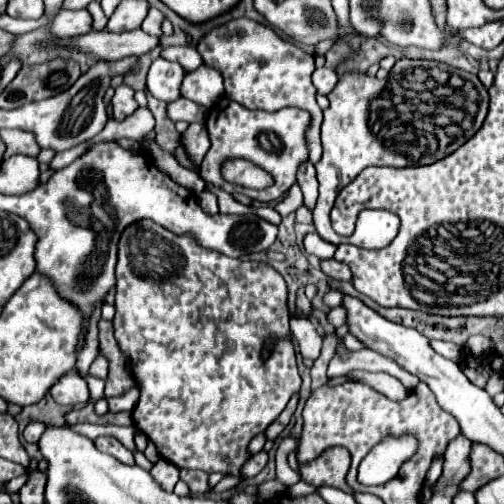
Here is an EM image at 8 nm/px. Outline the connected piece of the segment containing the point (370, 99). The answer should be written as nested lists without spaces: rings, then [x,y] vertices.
[[[409,58],[397,60],[385,80],[369,76],[367,72],[357,72],[357,70],[345,72],[327,98],[331,100],[331,104],[327,110],[323,110],[323,124],[321,124],[323,156],[315,164],[317,180],[319,180],[319,198],[313,210],[313,224],[317,228],[317,234],[323,240],[331,244],[349,243],[365,250],[379,250],[389,246],[399,232],[399,220],[393,212],[364,209],[357,218],[355,232],[351,236],[339,236],[331,228],[331,220],[329,220],[329,210],[333,208],[339,190],[347,186],[367,166],[405,168],[405,166],[423,166],[445,158],[447,154],[463,146],[483,126],[485,110],[489,102],[487,88],[481,84],[481,80],[475,74],[463,72],[443,62],[409,60]]]

